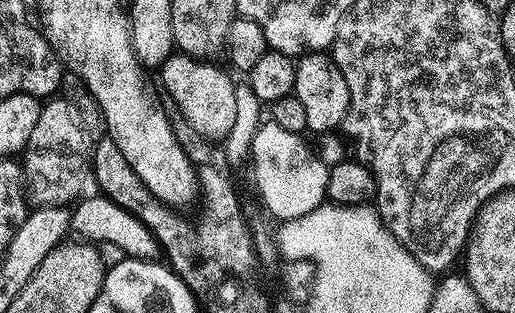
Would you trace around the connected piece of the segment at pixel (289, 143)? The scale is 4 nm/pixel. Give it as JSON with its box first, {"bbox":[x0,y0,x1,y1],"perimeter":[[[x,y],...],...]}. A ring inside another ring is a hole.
{"bbox":[251,122,330,222],"perimeter":[[[265,122],[258,128],[253,139],[251,160],[253,159],[253,180],[257,183],[257,192],[261,195],[266,210],[271,215],[278,216],[278,221],[281,222],[303,218],[303,214],[311,214],[311,210],[320,208],[327,200],[330,165],[321,161],[321,157],[312,147],[305,145],[305,138],[304,135],[283,130],[275,123]]]}

